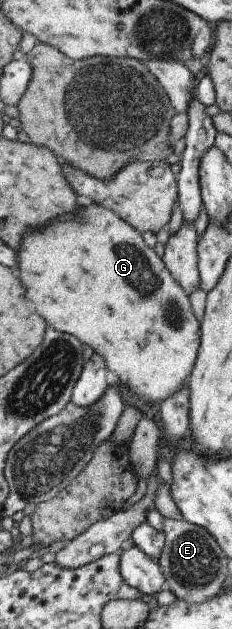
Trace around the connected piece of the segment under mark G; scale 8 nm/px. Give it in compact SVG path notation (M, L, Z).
M99 204L87 205L85 209L81 209L81 213L77 217L53 221L53 225L49 225L49 229L35 229L35 231L31 231L29 237L25 237L25 245L21 245L21 249L17 251L17 257L19 257L21 281L27 287L27 295L25 297L29 297L29 301L35 303L41 309L41 317L45 317L49 321L49 325L53 325L55 329L61 329L65 333L77 335L81 341L89 343L97 353L103 353L105 359L107 359L107 367L111 369L112 378L116 380L115 377L119 377L119 383L126 385L129 391L147 400L159 401L160 403L165 400L165 397L169 397L175 391L179 391L181 385L189 379L189 375L193 371L193 365L197 361L199 349L201 349L202 322L199 322L199 319L195 317L195 311L193 311L191 301L189 301L189 294L173 277L173 274L164 262L164 258L159 257L155 253L155 249L145 243L143 234L138 229L135 229L128 221L119 217L112 209Z

